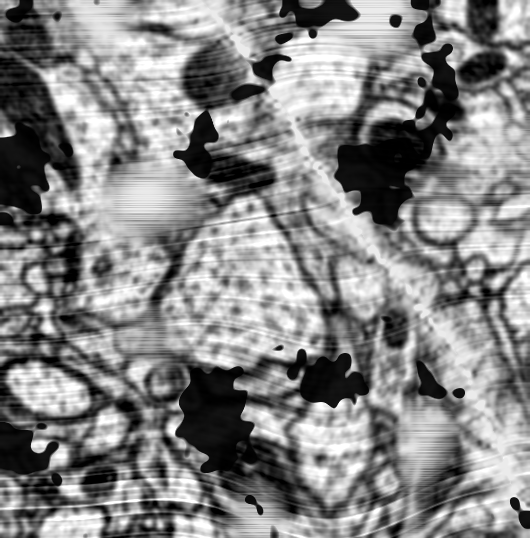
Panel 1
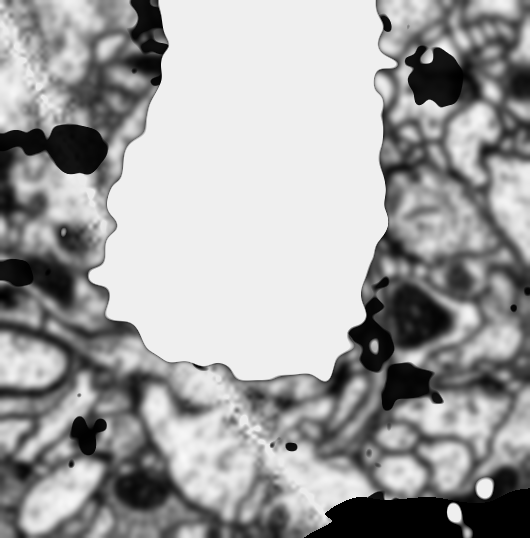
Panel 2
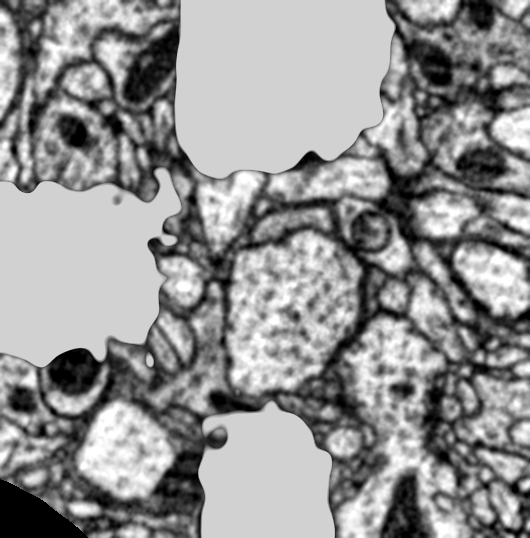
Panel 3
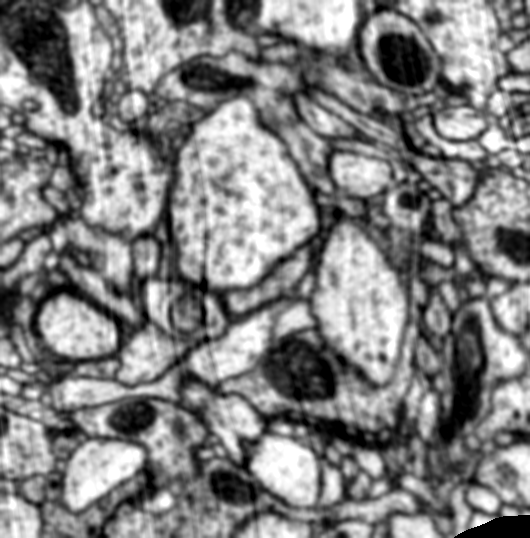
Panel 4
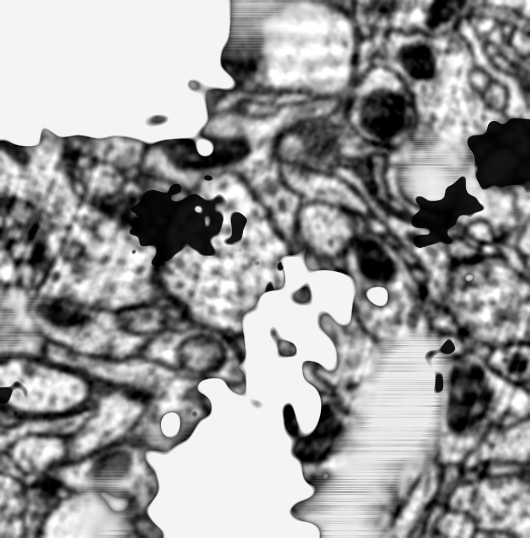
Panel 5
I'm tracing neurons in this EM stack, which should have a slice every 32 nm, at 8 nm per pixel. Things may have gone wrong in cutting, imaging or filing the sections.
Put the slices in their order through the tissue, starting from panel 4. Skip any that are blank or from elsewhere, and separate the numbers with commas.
4, 3, 1, 5, 2

